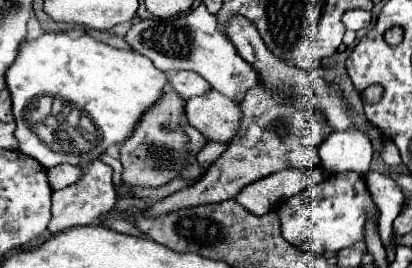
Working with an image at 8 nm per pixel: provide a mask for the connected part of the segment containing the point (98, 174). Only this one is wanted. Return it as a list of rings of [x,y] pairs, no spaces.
[[[91,160],[91,164],[83,164],[83,174],[75,184],[53,192],[53,196],[51,196],[53,218],[47,226],[47,230],[59,232],[63,228],[77,226],[77,224],[95,224],[99,214],[107,214],[117,200],[117,192],[111,184],[111,174],[113,174],[113,168],[103,164],[101,160]]]

